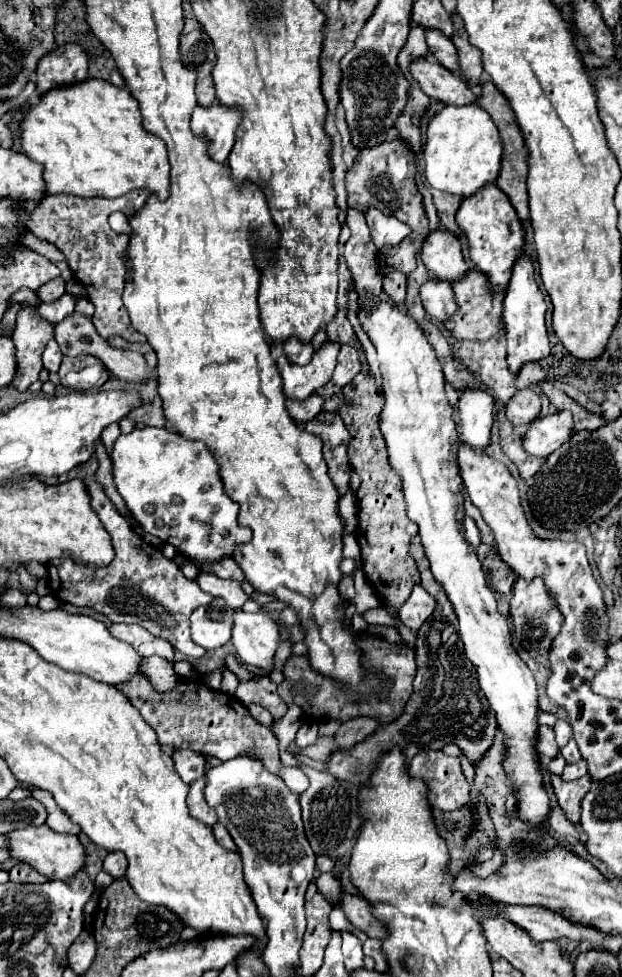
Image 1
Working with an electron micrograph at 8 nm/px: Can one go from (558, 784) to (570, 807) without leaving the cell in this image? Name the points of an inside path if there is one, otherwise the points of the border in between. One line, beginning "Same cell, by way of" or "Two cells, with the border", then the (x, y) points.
Same cell, by way of (564, 805)

